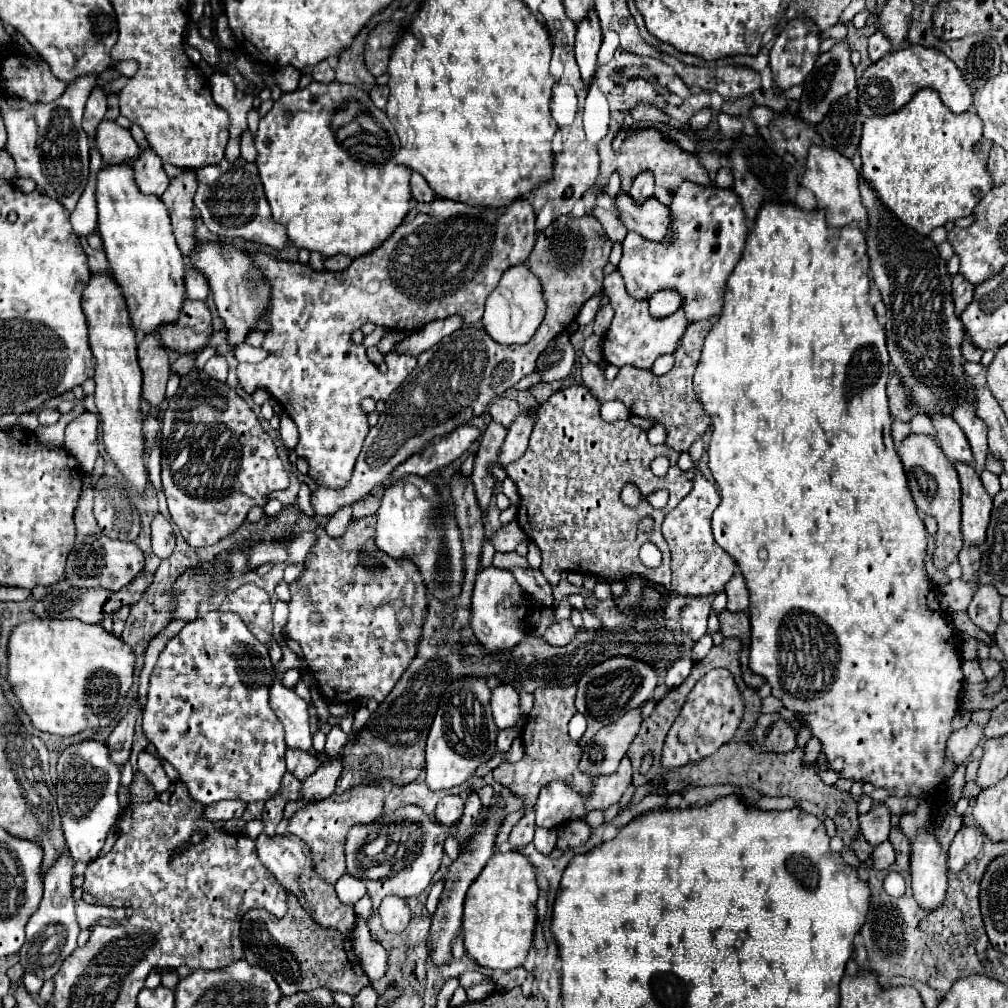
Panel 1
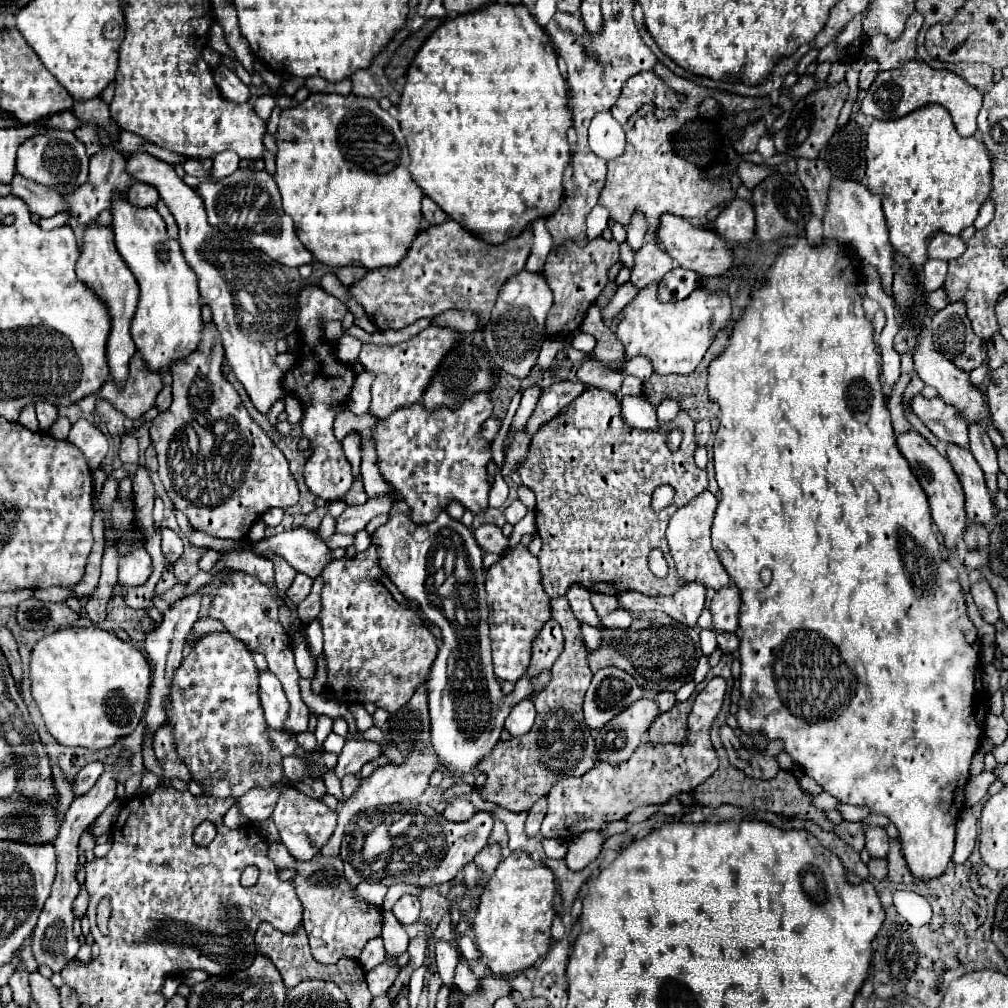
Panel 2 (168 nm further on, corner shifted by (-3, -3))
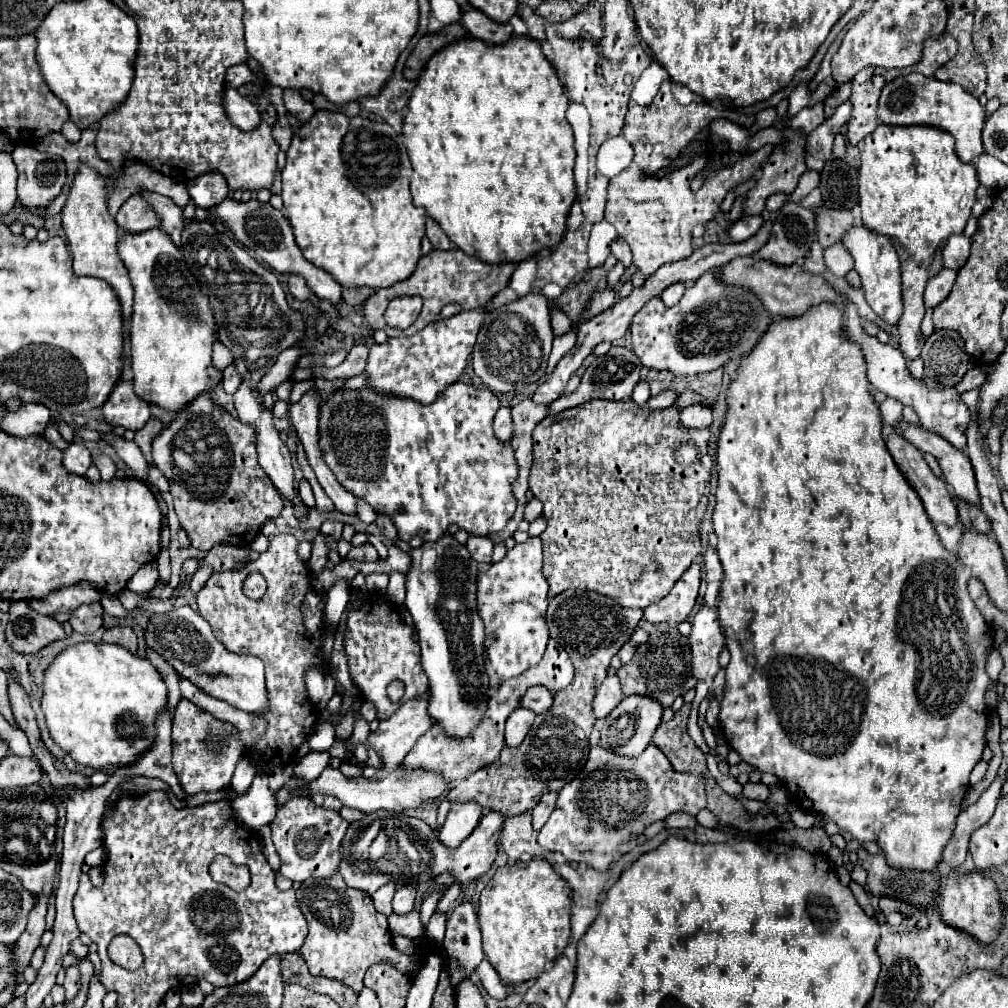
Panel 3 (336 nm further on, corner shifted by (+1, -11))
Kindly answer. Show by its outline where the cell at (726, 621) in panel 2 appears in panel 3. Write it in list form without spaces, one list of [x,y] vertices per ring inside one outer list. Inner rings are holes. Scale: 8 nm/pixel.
[[[701,608],[693,622],[689,634],[691,646],[691,676],[697,680],[713,680],[719,672],[719,652],[725,646],[725,636],[721,632],[719,614],[715,608]]]

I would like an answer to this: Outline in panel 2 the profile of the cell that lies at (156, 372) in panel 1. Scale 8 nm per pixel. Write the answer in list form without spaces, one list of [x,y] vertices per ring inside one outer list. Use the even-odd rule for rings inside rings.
[[[135,354],[129,362],[129,380],[123,390],[117,390],[113,382],[105,382],[101,386],[101,398],[109,400],[119,412],[127,418],[139,418],[145,414],[153,404],[163,388],[161,374],[153,374],[141,354]]]

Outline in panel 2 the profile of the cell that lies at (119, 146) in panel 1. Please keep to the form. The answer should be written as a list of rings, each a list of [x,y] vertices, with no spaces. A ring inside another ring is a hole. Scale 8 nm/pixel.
[[[137,150],[137,152],[129,154],[129,158],[125,162],[125,170],[129,170],[129,174],[133,174],[133,180],[147,182],[147,184],[155,186],[159,190],[159,196],[163,198],[163,202],[167,204],[167,208],[175,216],[177,226],[179,226],[179,244],[181,244],[183,256],[185,256],[187,264],[191,266],[191,270],[197,274],[199,294],[201,294],[203,302],[211,306],[213,322],[215,322],[215,326],[221,334],[221,340],[223,340],[225,358],[227,358],[229,366],[233,368],[237,380],[247,390],[255,408],[259,412],[267,414],[271,404],[275,400],[279,400],[285,392],[283,384],[281,384],[283,372],[275,364],[275,356],[277,356],[275,342],[279,338],[285,338],[287,334],[297,332],[297,294],[291,290],[289,280],[287,280],[281,264],[273,262],[271,258],[267,258],[267,254],[263,254],[255,248],[253,250],[237,248],[229,238],[221,236],[221,230],[217,230],[215,226],[209,226],[201,196],[177,176],[177,172],[171,164],[167,164],[167,162],[147,154],[147,152]]]

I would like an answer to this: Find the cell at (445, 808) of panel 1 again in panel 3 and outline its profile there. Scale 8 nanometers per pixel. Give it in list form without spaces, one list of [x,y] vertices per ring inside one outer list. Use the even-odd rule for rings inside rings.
[[[475,802],[453,804],[447,814],[447,822],[439,832],[439,842],[449,848],[459,846],[475,830],[481,816],[483,816],[483,810]]]

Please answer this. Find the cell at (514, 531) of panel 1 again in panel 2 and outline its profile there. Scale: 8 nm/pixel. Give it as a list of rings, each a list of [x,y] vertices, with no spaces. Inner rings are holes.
[[[481,524],[475,530],[475,540],[483,552],[491,552],[491,554],[499,554],[499,556],[507,552],[507,544],[509,544],[509,538],[501,532],[501,528],[497,528],[493,524]]]

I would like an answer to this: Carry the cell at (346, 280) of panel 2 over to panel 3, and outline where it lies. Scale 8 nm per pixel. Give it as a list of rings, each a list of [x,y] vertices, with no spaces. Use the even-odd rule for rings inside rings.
[[[345,288],[343,290],[343,300],[349,304],[349,306],[353,306],[353,308],[357,308],[357,306],[363,306],[365,304],[365,300],[369,298],[369,296],[373,296],[373,288]]]

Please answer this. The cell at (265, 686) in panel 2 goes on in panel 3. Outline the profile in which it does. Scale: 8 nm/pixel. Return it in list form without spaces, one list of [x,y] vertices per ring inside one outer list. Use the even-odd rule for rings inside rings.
[[[189,606],[171,612],[153,614],[145,628],[145,644],[155,650],[181,678],[197,684],[205,694],[225,700],[243,712],[267,710],[267,686],[263,662],[251,654],[229,652],[211,632],[211,626]]]

